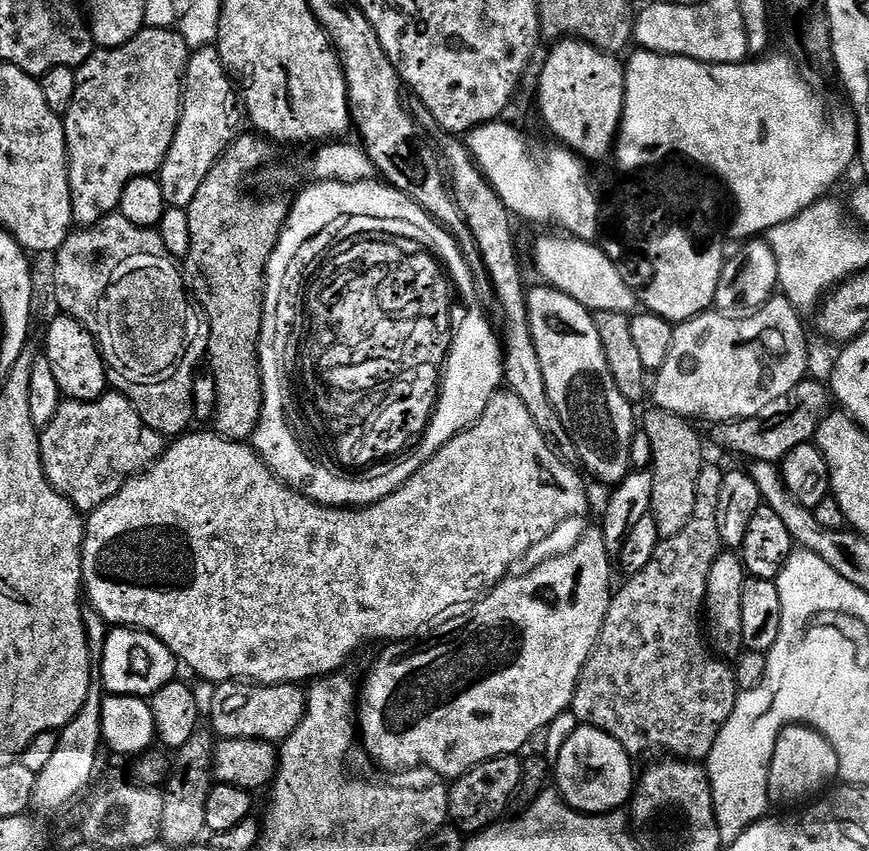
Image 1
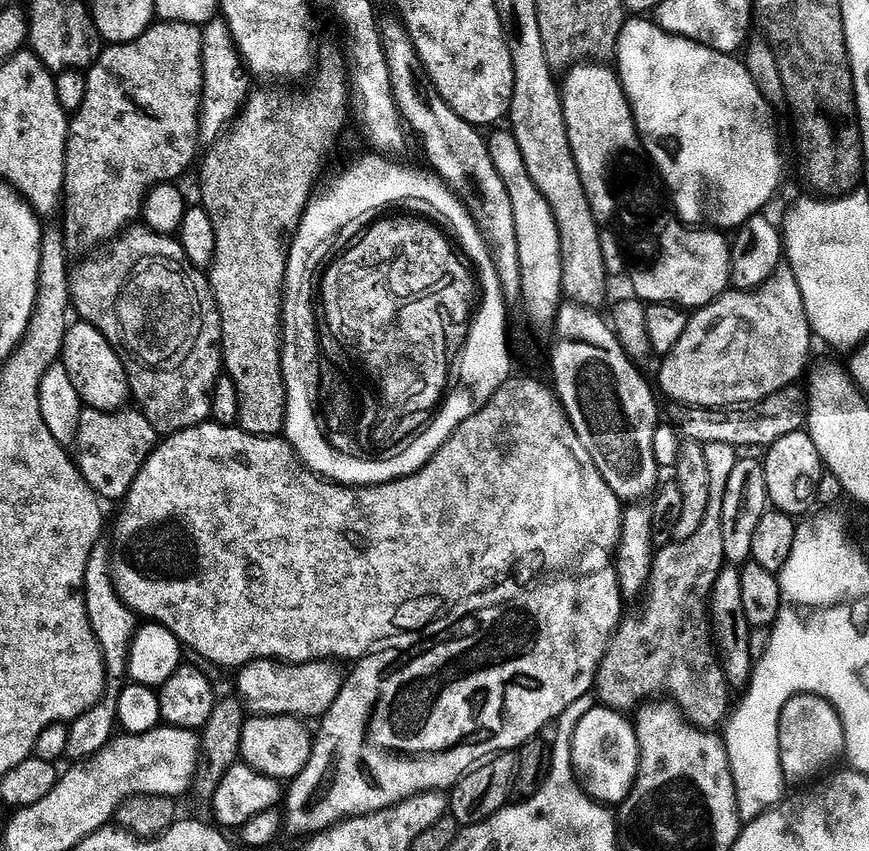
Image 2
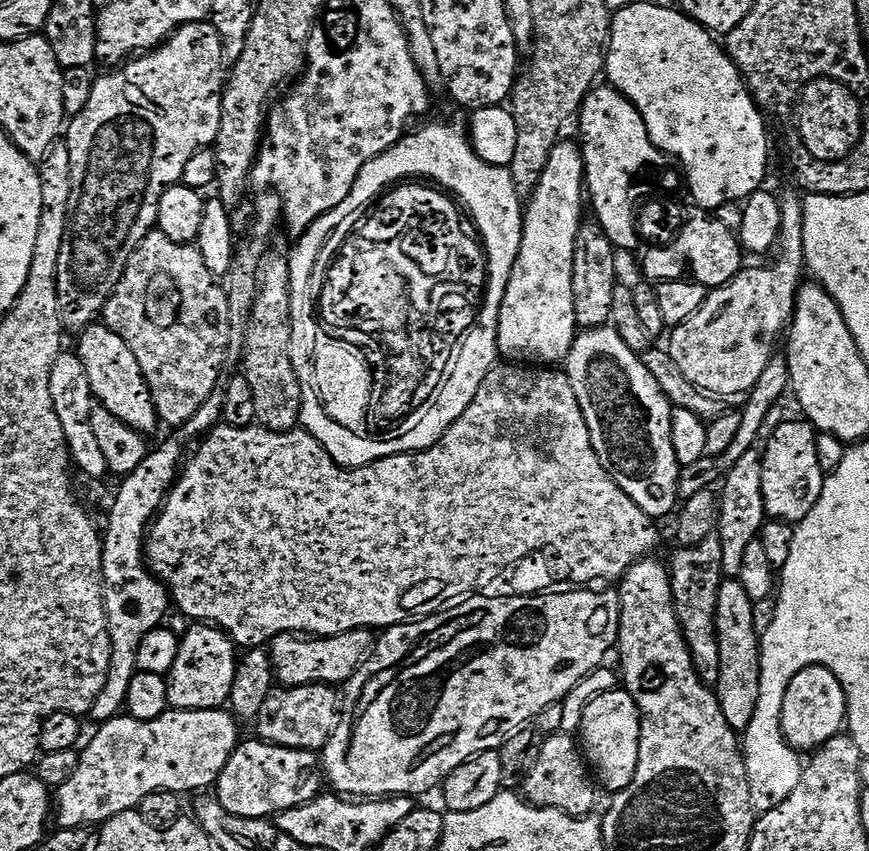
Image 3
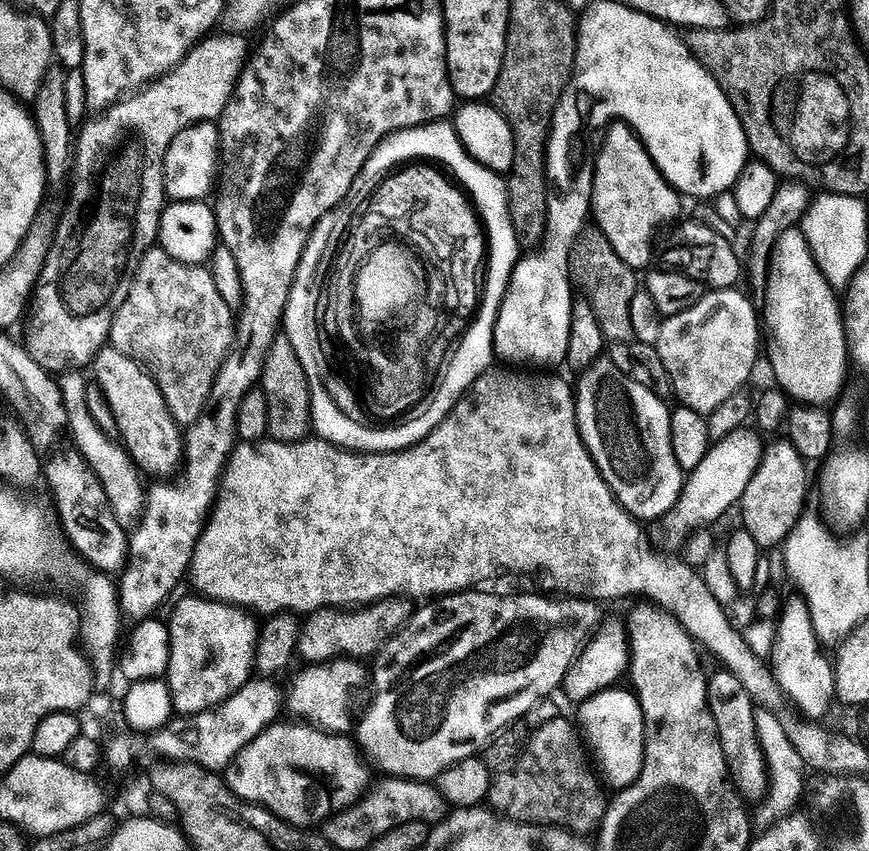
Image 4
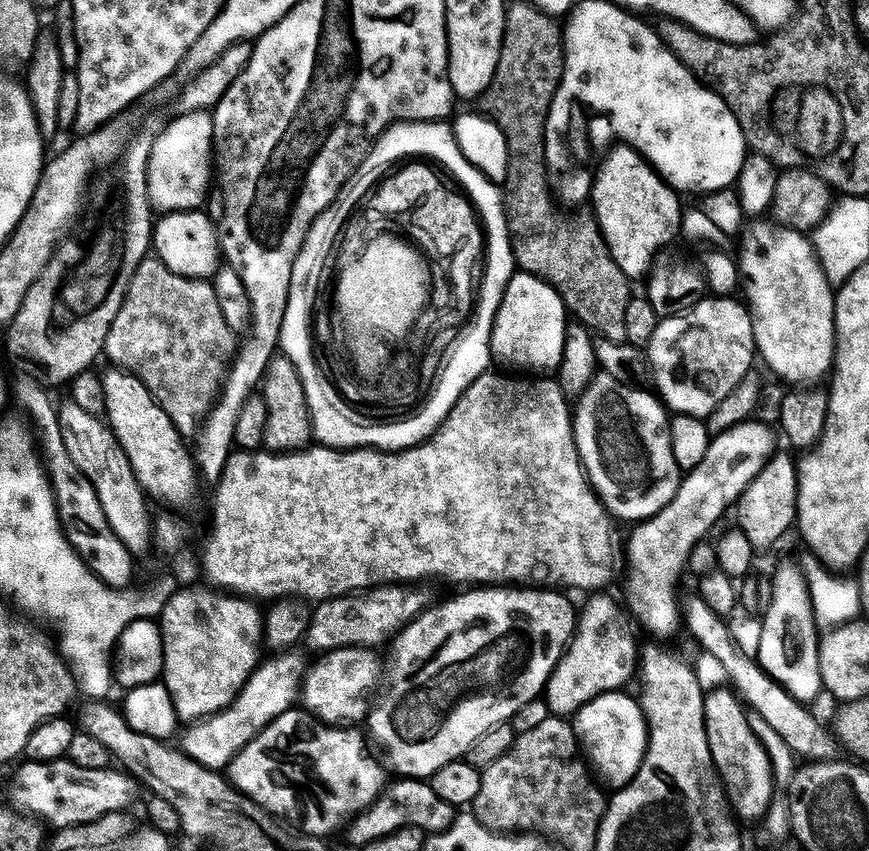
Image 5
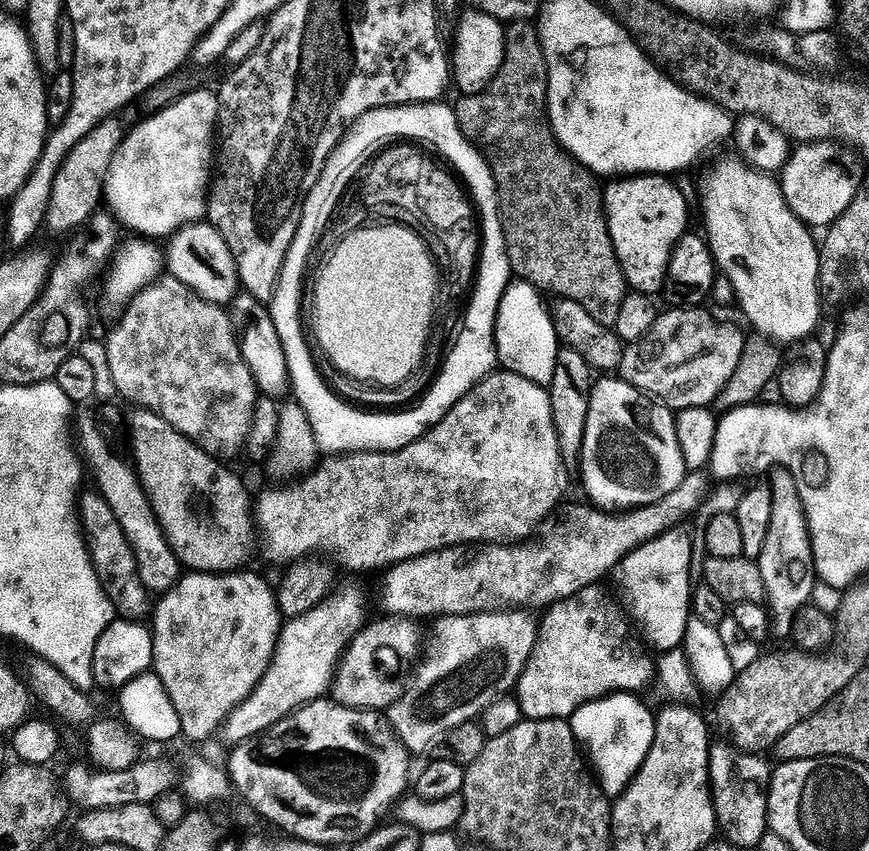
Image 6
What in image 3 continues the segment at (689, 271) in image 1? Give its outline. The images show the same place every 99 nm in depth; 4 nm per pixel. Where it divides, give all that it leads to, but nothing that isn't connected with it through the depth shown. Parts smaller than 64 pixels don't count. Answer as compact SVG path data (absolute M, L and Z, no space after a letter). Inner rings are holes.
M694 216L688 219L677 229L682 236L676 244L674 250L668 252L654 252L648 258L648 269L643 275L652 282L675 281L683 274L685 260L692 261L693 279L704 288L712 289L712 280L716 280L716 288L726 285L731 281L729 276L724 276L720 280L720 272L728 272L732 268L732 273L737 275L742 269L743 251L739 244L739 239L728 230L727 226L704 216ZM708 276L708 280L704 280Z

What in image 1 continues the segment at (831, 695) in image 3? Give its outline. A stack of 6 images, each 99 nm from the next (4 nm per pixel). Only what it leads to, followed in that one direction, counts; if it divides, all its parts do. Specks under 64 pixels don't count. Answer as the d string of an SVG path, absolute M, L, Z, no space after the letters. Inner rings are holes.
M799 722L785 725L775 742L771 768L768 771L767 792L773 804L798 802L832 780L840 771L837 752L831 742L811 725Z

